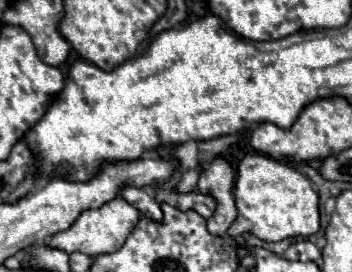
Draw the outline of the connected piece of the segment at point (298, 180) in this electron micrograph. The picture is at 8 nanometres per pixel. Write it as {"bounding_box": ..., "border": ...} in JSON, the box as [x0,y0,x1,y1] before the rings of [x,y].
{"bounding_box":[228,154,320,242],"border":[[[248,154],[240,160],[234,184],[234,200],[238,218],[228,229],[231,238],[250,232],[260,240],[280,242],[284,238],[316,234],[320,228],[318,194],[312,190],[310,180],[298,170],[262,154]]]}

